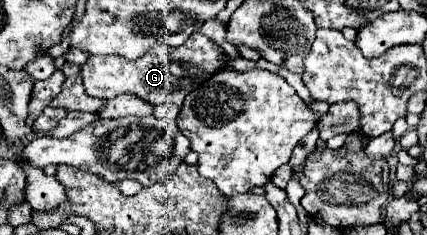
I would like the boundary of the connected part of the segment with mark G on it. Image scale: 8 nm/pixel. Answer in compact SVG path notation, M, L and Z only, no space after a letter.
M194 32L182 46L170 48L166 56L166 46L156 46L152 52L144 54L136 62L126 62L118 56L90 56L82 66L82 80L88 96L110 100L118 94L136 94L138 98L158 106L170 102L174 106L182 106L186 94L196 90L214 70L220 70L224 60L220 58L220 48L214 46L210 38L200 32Z

